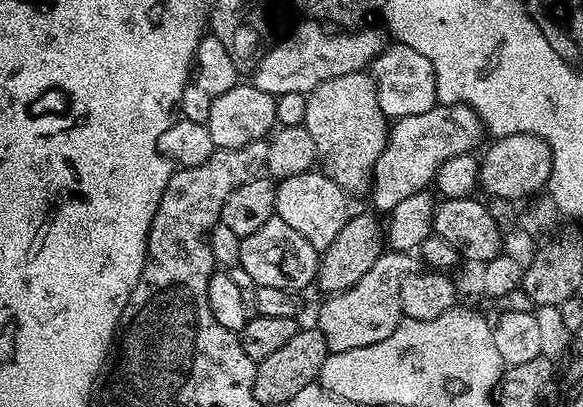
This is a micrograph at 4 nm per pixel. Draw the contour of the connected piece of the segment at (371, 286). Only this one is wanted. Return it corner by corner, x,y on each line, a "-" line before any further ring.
389,249
374,261
374,266
353,287
323,299
325,302
316,314
314,326
322,332
322,336
326,336
326,344
331,353
350,352
350,348
366,348
366,344
378,344
378,340
386,340
386,336
390,336
390,332
394,332
394,328
400,325
400,280
413,273
412,258
411,253

